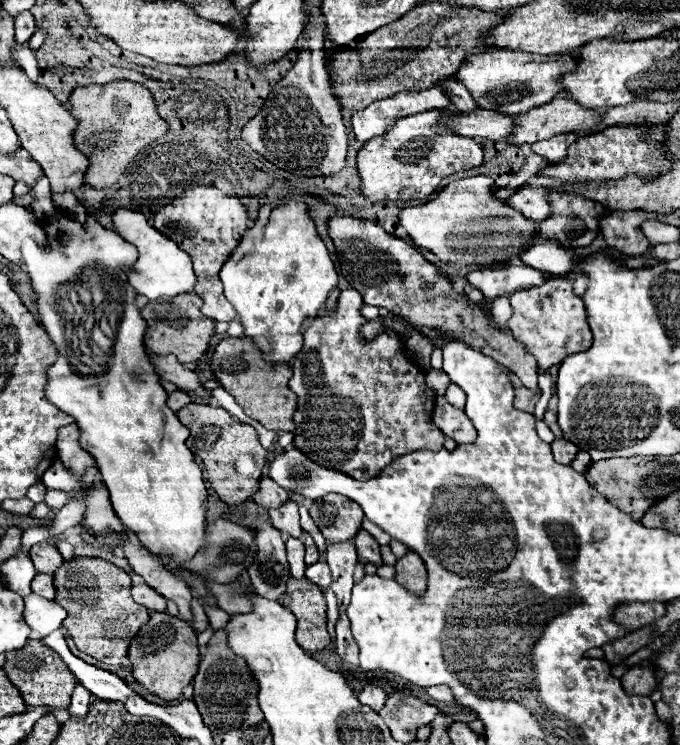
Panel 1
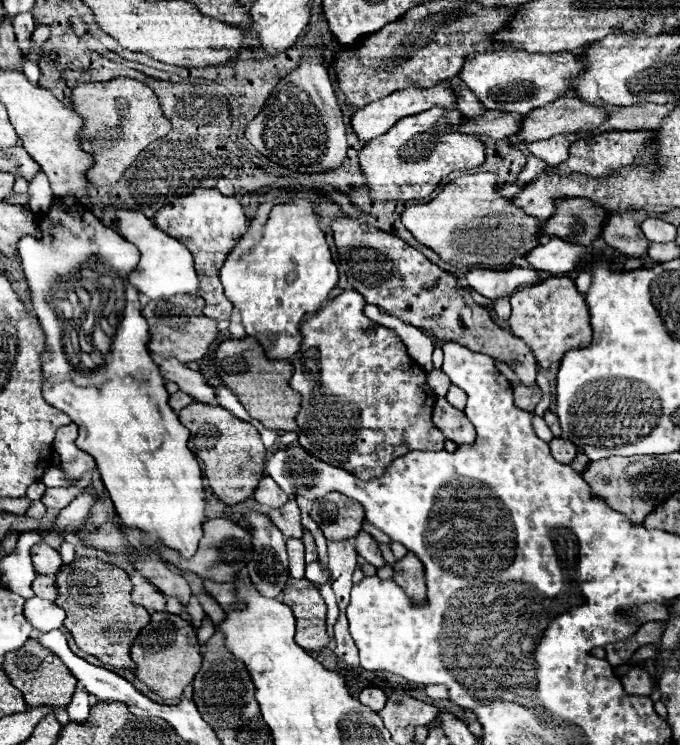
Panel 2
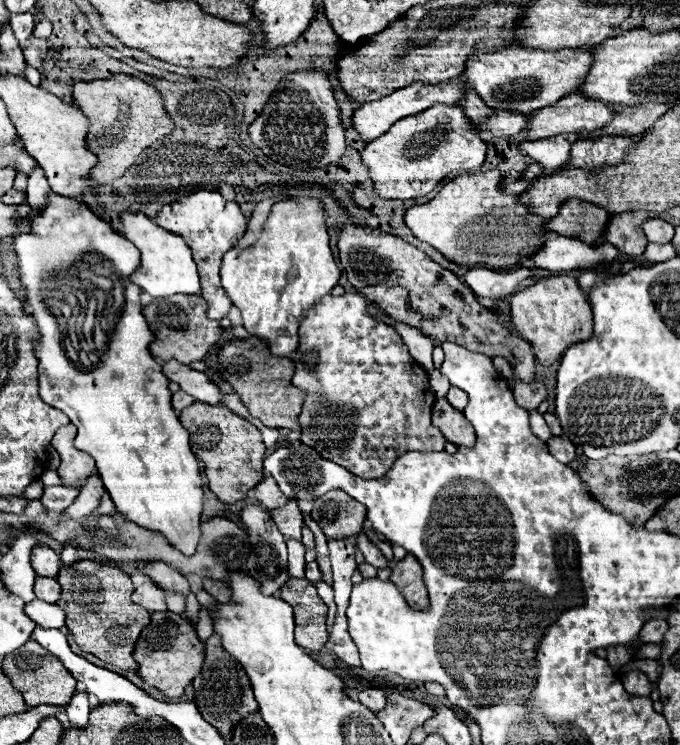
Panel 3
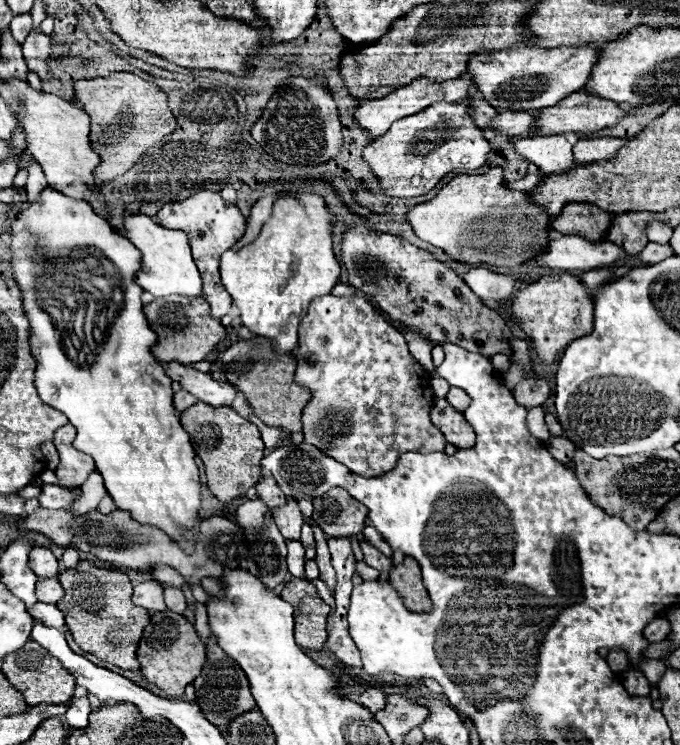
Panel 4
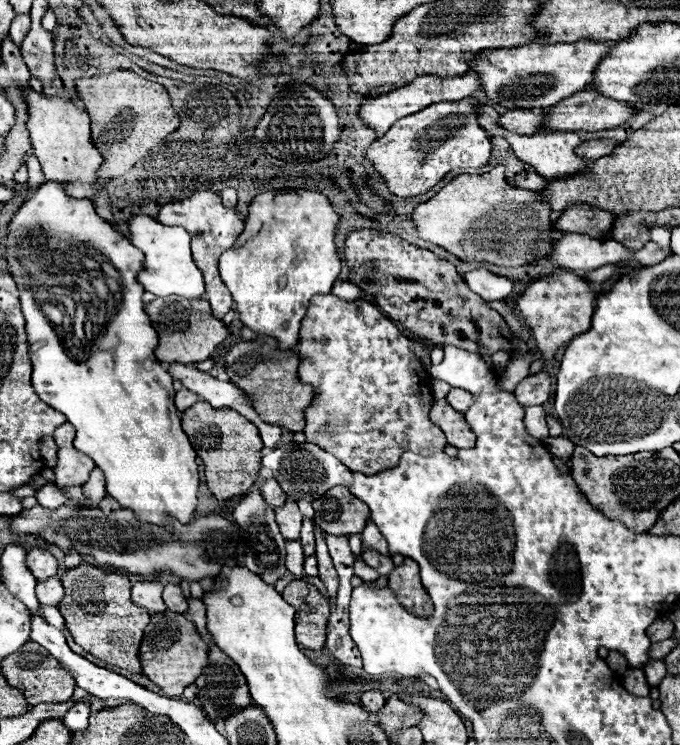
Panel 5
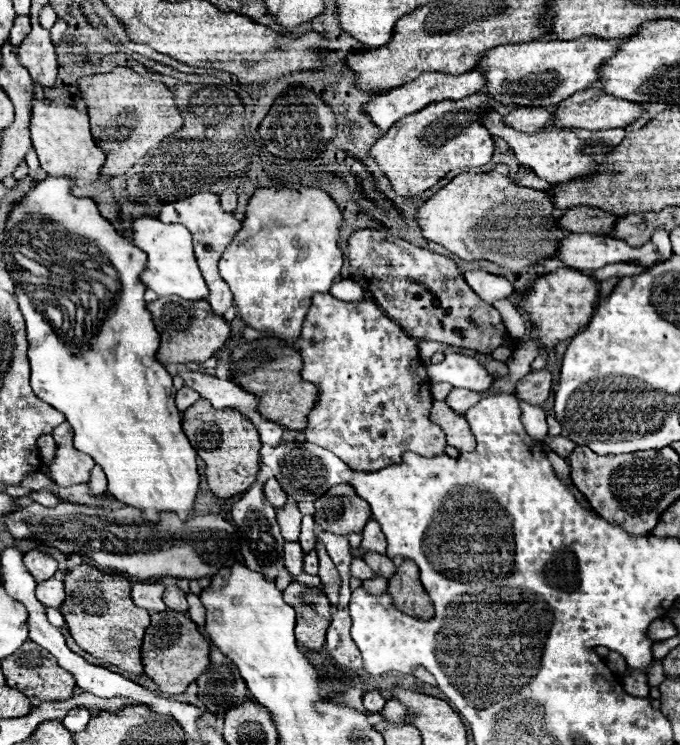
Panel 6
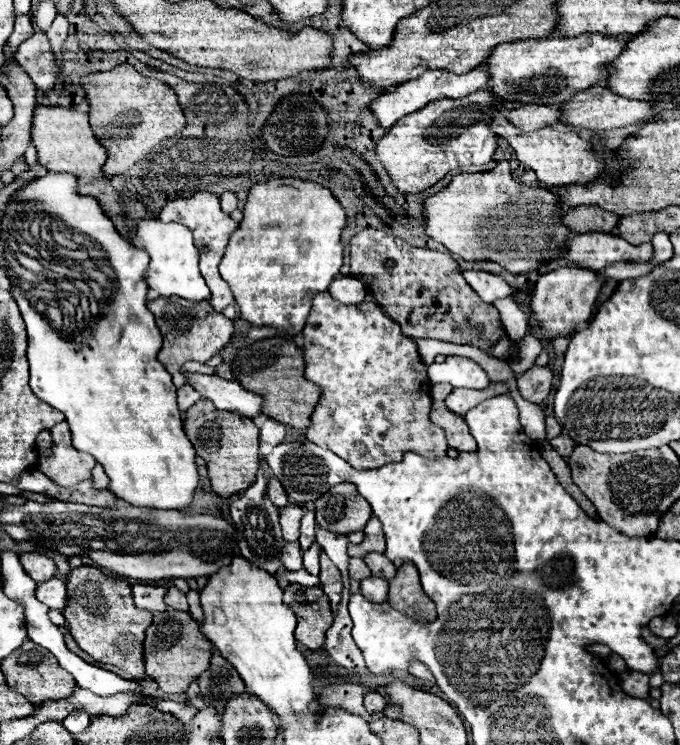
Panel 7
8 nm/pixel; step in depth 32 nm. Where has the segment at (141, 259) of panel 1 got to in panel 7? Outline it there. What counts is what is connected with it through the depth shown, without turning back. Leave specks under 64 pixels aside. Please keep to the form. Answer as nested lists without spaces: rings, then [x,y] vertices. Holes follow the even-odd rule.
[[[140,220],[136,224],[136,234],[142,240],[144,250],[150,254],[150,266],[146,272],[146,282],[160,296],[180,296],[198,304],[202,300],[210,300],[210,290],[198,270],[200,252],[194,244],[192,232],[178,222],[160,222],[160,220]]]

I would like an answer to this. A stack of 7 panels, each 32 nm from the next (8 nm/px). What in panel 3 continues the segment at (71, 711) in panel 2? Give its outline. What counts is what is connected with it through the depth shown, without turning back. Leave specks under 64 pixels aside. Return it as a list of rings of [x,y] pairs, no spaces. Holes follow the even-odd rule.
[[[74,694],[70,704],[66,706],[66,716],[70,724],[76,728],[84,728],[88,724],[88,714],[90,714],[88,694]]]

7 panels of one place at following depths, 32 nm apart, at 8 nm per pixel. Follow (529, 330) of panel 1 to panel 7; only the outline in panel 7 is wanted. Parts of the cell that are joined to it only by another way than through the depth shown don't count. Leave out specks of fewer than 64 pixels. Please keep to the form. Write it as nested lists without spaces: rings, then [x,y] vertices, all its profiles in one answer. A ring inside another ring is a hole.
[[[564,266],[540,276],[530,296],[530,308],[534,310],[536,318],[542,324],[540,338],[544,342],[552,342],[556,336],[574,334],[574,326],[590,318],[604,284],[606,284],[606,278],[598,276],[594,270],[574,268],[574,266]]]

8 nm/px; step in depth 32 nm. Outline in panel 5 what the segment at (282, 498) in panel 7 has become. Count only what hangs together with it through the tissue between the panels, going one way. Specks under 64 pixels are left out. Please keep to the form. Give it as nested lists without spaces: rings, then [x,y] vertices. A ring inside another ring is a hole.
[[[268,478],[262,486],[260,486],[260,492],[264,496],[264,500],[272,506],[272,508],[278,508],[286,502],[286,494],[282,492],[280,484],[274,480],[274,478]]]

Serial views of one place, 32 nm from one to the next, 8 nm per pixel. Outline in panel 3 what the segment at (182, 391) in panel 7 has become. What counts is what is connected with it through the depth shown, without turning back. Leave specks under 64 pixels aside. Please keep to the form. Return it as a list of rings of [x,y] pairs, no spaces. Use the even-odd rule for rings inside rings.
[[[176,392],[174,396],[172,396],[172,406],[174,406],[174,410],[176,412],[180,412],[180,410],[184,410],[184,408],[188,408],[190,404],[194,404],[196,400],[190,396],[190,394],[186,394],[186,392]]]

